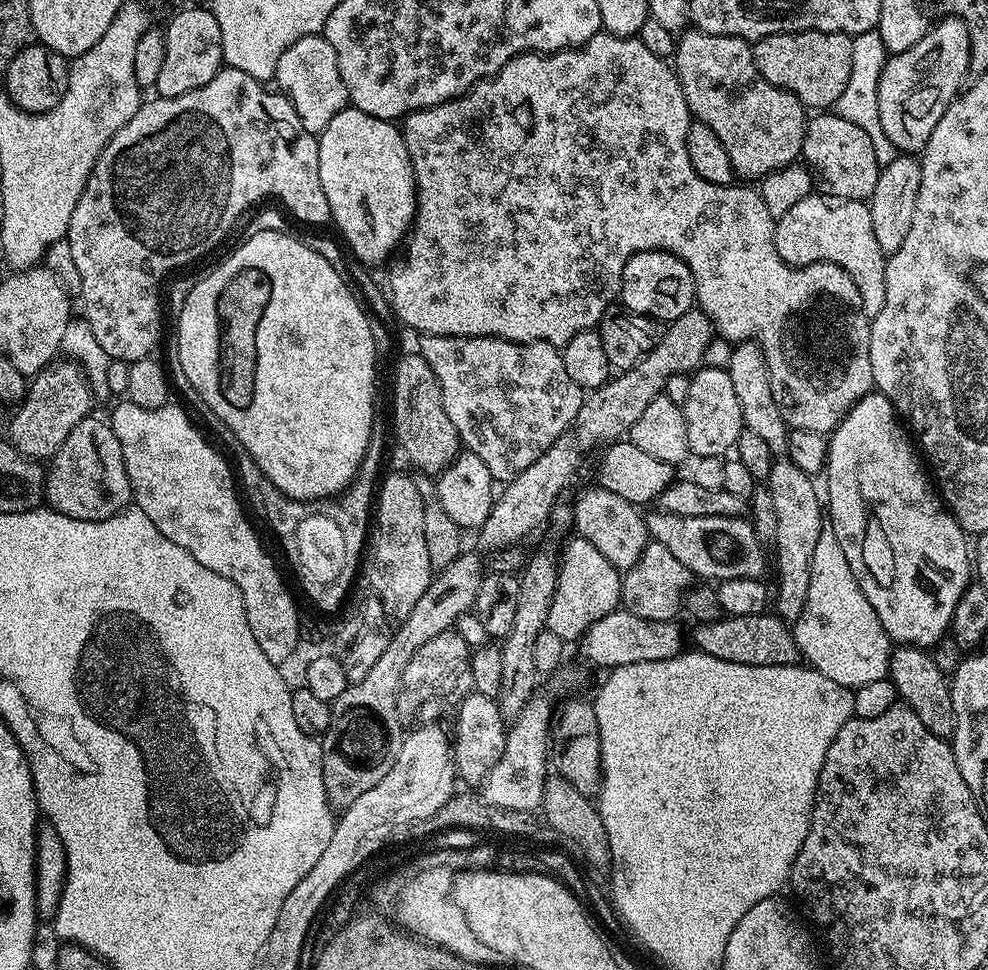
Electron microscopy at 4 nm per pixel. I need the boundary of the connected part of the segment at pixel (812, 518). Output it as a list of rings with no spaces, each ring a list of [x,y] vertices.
[[[781,458],[773,463],[766,481],[770,495],[774,498],[775,513],[778,514],[778,532],[774,543],[774,612],[785,622],[795,622],[802,614],[806,590],[810,588],[810,562],[814,558],[814,546],[818,546],[818,534],[822,530],[822,496],[816,493],[812,480],[813,477],[798,470],[792,460]]]

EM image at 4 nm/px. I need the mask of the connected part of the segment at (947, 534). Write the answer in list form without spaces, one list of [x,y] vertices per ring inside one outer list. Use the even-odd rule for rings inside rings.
[[[873,390],[863,396],[828,436],[827,476],[827,519],[838,534],[862,594],[870,598],[870,606],[878,614],[878,622],[897,645],[931,649],[951,629],[954,606],[969,586],[970,540],[934,487],[917,445],[897,417],[896,407],[881,392]]]

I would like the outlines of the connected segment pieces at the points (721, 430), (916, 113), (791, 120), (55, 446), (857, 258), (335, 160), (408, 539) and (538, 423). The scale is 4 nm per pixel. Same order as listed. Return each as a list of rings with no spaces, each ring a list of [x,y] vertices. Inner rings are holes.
[[[701,366],[691,373],[690,394],[682,406],[688,435],[688,451],[696,458],[723,457],[731,453],[740,433],[745,429],[742,406],[738,406],[738,394],[734,394],[734,382],[730,382],[730,374],[720,366],[708,367]]]
[[[955,18],[933,23],[910,50],[887,57],[878,82],[878,114],[881,129],[897,151],[923,149],[938,120],[961,91],[969,62],[970,34],[963,22]]]
[[[685,31],[676,42],[674,71],[688,109],[699,123],[718,134],[737,177],[763,178],[801,159],[806,123],[804,104],[794,94],[762,78],[749,41],[741,36]]]
[[[63,362],[41,367],[31,377],[28,395],[15,409],[16,417],[8,424],[7,439],[14,447],[33,462],[44,462],[66,442],[70,430],[93,411],[94,389],[88,383],[88,374],[76,362]]]
[[[827,194],[802,198],[776,220],[776,249],[782,259],[793,266],[819,260],[841,264],[860,286],[865,314],[871,318],[882,310],[882,302],[886,302],[886,257],[878,246],[878,238],[874,238],[874,226],[865,201],[844,200]]]
[[[349,106],[330,118],[330,126],[319,133],[318,139],[318,174],[322,178],[322,190],[326,190],[326,202],[330,202],[331,223],[340,227],[355,259],[361,262],[387,261],[393,255],[391,252],[395,250],[396,243],[407,237],[416,218],[416,179],[403,131],[391,120],[383,120]]]
[[[400,472],[386,476],[379,481],[378,495],[374,500],[374,527],[362,564],[362,576],[368,579],[372,587],[369,589],[380,599],[389,617],[401,622],[408,617],[410,610],[414,610],[414,602],[426,594],[434,569],[426,555],[426,533],[422,526],[424,499],[418,494],[415,479]]]
[[[421,335],[419,340],[420,348],[418,348],[418,355],[426,358],[430,370],[434,370],[434,378],[438,378],[438,386],[442,390],[444,409],[450,418],[450,422],[454,422],[454,430],[460,436],[461,445],[467,451],[478,454],[478,458],[482,458],[482,462],[486,462],[486,470],[490,470],[493,481],[507,482],[513,480],[518,474],[522,474],[522,470],[526,470],[526,466],[530,466],[530,462],[538,459],[560,437],[562,430],[566,430],[566,426],[570,426],[570,422],[574,422],[574,414],[578,414],[578,410],[584,401],[585,389],[579,388],[574,382],[574,378],[570,378],[570,374],[566,374],[566,366],[564,365],[561,349],[557,345],[545,340],[531,340],[525,344],[519,344],[513,340],[503,340],[501,336],[425,335]]]

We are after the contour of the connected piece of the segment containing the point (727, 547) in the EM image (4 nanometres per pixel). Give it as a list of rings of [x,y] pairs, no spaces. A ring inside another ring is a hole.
[[[655,510],[656,512],[647,513],[648,535],[653,541],[662,546],[666,546],[666,550],[670,550],[670,554],[674,554],[674,558],[678,558],[678,562],[682,562],[682,566],[689,568],[693,577],[699,578],[704,582],[719,582],[721,580],[729,580],[730,578],[760,578],[765,574],[764,567],[769,567],[770,560],[764,557],[766,552],[765,545],[760,544],[755,530],[752,529],[751,523],[743,515],[738,516],[679,516],[678,514],[670,514],[663,510]]]

